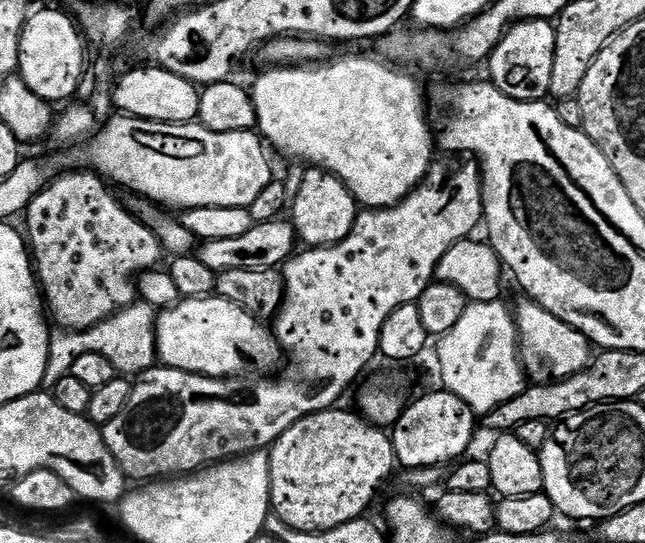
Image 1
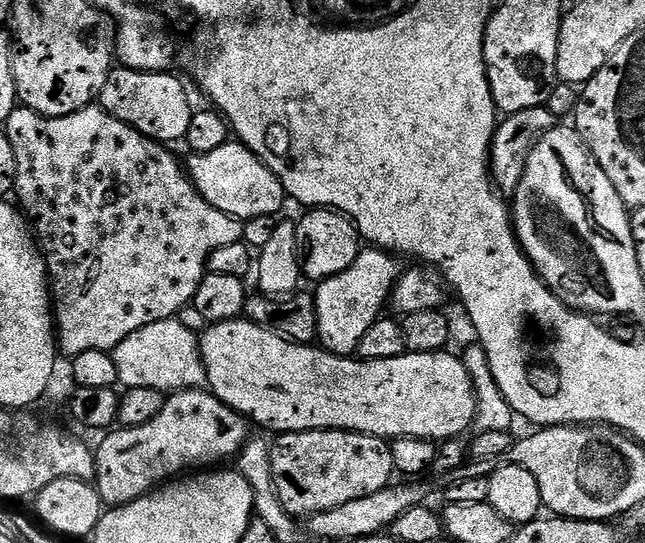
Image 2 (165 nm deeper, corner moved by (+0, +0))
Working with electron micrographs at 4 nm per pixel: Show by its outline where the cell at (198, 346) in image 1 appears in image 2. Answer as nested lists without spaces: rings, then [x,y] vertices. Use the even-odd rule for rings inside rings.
[[[247,318],[209,324],[208,328],[199,337],[199,341],[201,358],[204,360],[205,374],[207,376],[207,385],[210,387],[212,395],[217,396],[222,403],[233,408],[235,412],[239,412],[241,416],[247,418],[253,425],[261,424],[262,427],[269,428],[272,434],[313,432],[323,428],[325,430],[339,430],[342,432],[365,432],[371,436],[379,436],[381,438],[413,436],[423,440],[443,442],[451,436],[465,435],[473,427],[473,421],[476,418],[476,392],[475,386],[472,384],[471,374],[467,372],[467,367],[459,355],[447,356],[448,352],[444,350],[430,353],[418,353],[408,350],[402,356],[386,358],[385,360],[349,358],[347,356],[338,356],[335,352],[329,352],[320,346],[293,344],[289,337],[281,336],[279,331],[262,324],[255,324],[253,320]]]

